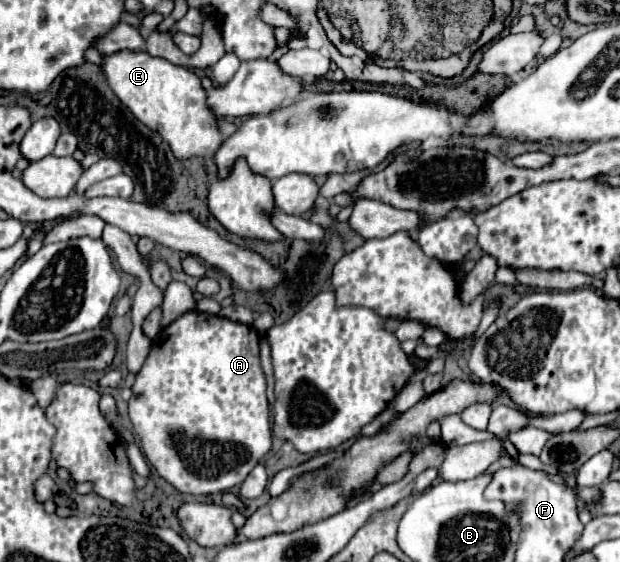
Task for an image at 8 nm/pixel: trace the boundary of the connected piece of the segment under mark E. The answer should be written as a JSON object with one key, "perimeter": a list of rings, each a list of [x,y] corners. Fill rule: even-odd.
{"perimeter":[[[123,49],[105,55],[101,71],[121,103],[127,105],[141,123],[171,143],[177,159],[189,159],[195,155],[205,157],[207,153],[219,149],[219,143],[223,143],[223,137],[217,129],[217,119],[205,105],[207,93],[201,85],[201,79],[191,69],[161,57],[153,57],[147,51]]]}

